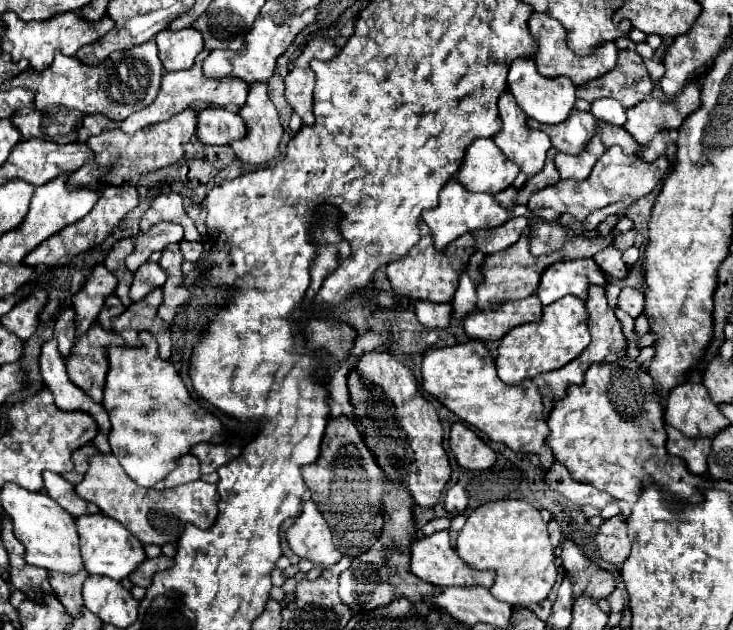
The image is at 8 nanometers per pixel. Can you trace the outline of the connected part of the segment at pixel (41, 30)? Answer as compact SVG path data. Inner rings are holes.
M5 12L1 16L1 20L5 22L5 36L3 36L3 52L11 54L13 60L29 60L29 66L35 70L45 70L49 68L49 64L53 62L55 50L61 50L65 56L73 56L81 46L91 44L95 40L99 40L99 32L97 32L97 22L89 22L85 18L81 18L77 12L65 12L61 16L53 16L53 20L45 20L45 22L21 22L19 16L15 12Z

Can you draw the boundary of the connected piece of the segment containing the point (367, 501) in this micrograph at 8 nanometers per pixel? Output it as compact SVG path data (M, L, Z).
M347 416L329 418L317 462L303 466L301 472L313 502L331 528L337 550L349 552L373 548L383 528L381 494L385 492L385 484L383 472L377 466L375 456L369 452L363 432Z

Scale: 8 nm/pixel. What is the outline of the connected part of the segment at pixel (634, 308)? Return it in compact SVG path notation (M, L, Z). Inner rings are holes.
M627 286L619 294L619 308L627 312L631 318L637 318L643 314L643 302L645 302L645 296L643 296L643 290L639 288Z

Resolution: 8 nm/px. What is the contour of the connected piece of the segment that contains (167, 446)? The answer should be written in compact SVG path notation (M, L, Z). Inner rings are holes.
M141 332L143 346L111 346L109 378L105 382L103 406L111 418L109 444L121 466L137 484L153 488L177 464L177 458L191 452L199 442L219 444L225 440L223 424L217 416L199 406L187 392L179 372L159 358L153 334Z

